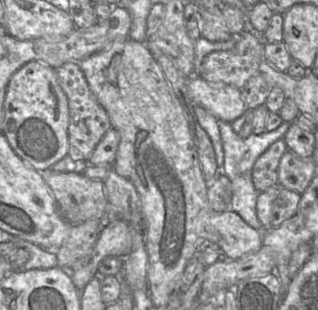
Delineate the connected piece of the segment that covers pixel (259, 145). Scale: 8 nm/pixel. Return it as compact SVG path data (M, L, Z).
M218 121L222 148L224 152L224 161L222 172L231 182L232 198L230 202L230 210L236 212L241 218L252 228L264 230L256 213L258 192L252 181L252 169L256 160L276 141L283 139L291 126L291 122L284 122L275 130L264 132L259 135L251 134L249 137L243 138L237 135L230 123Z

